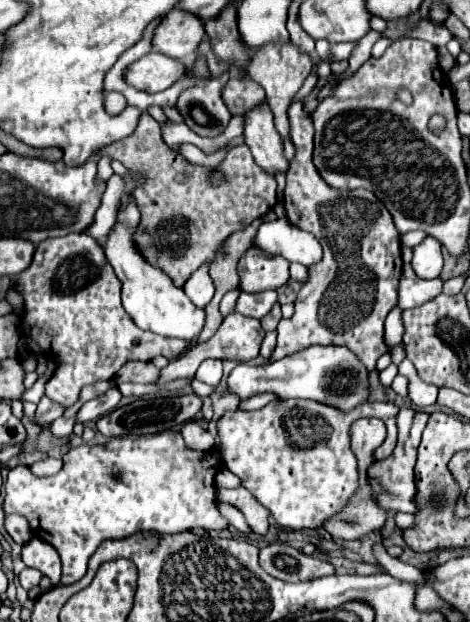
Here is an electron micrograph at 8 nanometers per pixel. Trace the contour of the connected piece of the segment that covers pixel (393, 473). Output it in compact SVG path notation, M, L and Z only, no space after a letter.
M400 408L400 412L398 412L398 430L400 430L398 444L390 458L378 460L378 464L370 470L370 484L372 484L374 496L376 496L376 500L382 500L382 508L386 508L390 512L408 512L408 514L418 512L418 506L414 502L414 498L416 498L414 466L417 460L420 436L426 428L426 422L428 422L426 412L418 412L412 408Z

